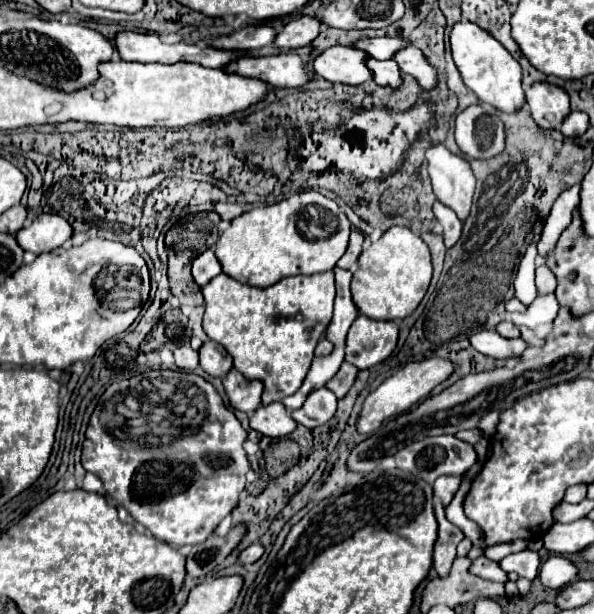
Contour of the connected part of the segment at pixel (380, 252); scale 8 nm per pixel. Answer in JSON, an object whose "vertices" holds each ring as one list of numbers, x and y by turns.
{"vertices":[[391,227,377,243,371,243,357,261,351,281,351,293,357,309,371,319,403,319,423,299,431,281,431,255,425,241,411,233,409,227]]}

